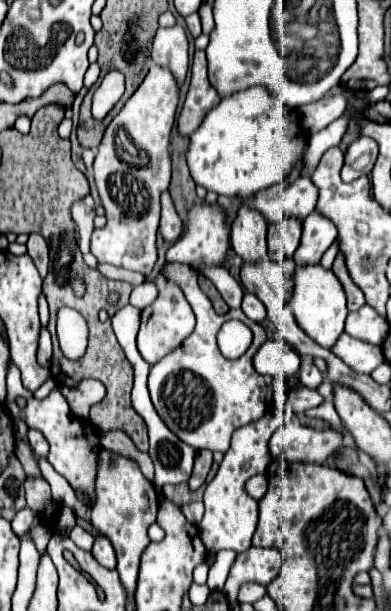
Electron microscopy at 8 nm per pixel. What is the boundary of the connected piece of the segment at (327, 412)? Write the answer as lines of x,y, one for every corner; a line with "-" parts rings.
325,400
321,406
307,410
307,412
305,412
305,416
309,416
309,418
321,418
321,420
329,422
329,424
331,424
331,428
333,428
335,432
339,432
339,430
341,430
341,432
343,432
343,436
345,436
345,428
341,426
341,418
339,418
339,414
335,412
335,408
333,408
333,402
331,402
331,400

